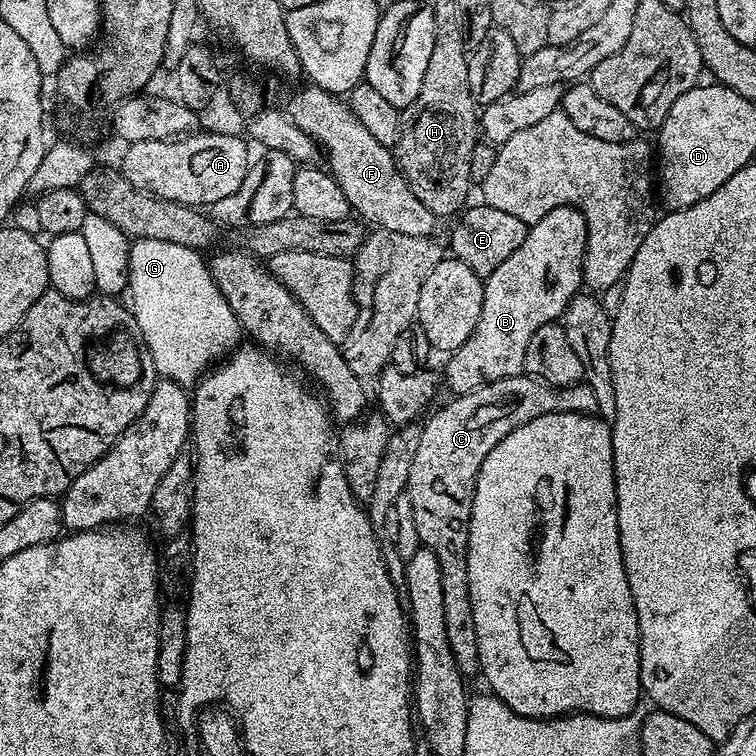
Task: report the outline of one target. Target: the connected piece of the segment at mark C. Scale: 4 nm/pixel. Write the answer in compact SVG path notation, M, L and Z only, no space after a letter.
M521 374L490 382L470 394L456 396L449 404L438 408L423 421L421 441L411 463L406 494L410 498L410 519L416 527L419 543L432 550L438 558L447 641L450 642L454 661L462 676L471 678L480 672L480 659L478 634L474 630L474 610L470 610L466 554L478 470L482 462L486 462L486 454L490 454L490 450L494 450L494 446L498 446L498 442L502 442L510 430L551 412L581 412L594 416L598 413L598 401L594 390L590 390L586 383L553 388L541 380Z

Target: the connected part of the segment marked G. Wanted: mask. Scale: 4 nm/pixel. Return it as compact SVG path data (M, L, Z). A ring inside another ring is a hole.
M142 239L133 241L128 252L130 307L157 375L193 387L218 356L231 353L241 343L240 323L197 249Z

